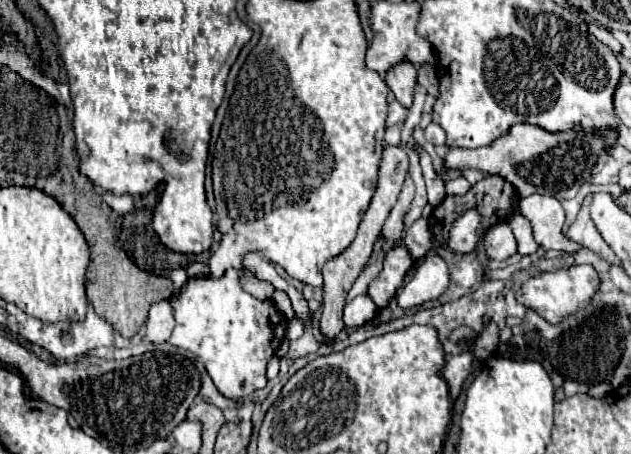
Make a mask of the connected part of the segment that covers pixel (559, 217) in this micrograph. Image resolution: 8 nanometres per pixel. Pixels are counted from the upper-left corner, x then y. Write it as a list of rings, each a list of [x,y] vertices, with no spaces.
[[[529,195],[529,197],[523,197],[519,203],[521,203],[521,215],[529,219],[535,241],[541,247],[563,251],[569,255],[583,249],[581,243],[571,241],[561,233],[565,223],[565,211],[555,197]]]

